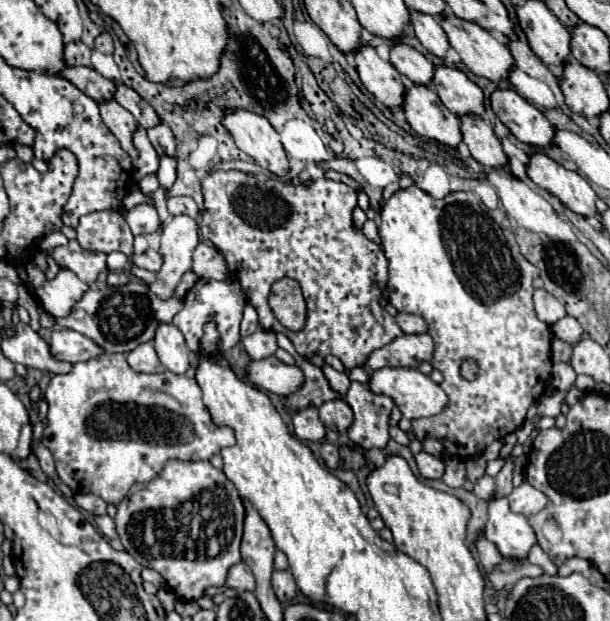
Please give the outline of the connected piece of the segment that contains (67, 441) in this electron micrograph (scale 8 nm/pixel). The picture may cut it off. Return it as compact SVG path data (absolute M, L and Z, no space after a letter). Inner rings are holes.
M106 353L90 361L74 363L70 373L54 375L50 379L44 397L48 401L48 415L42 443L54 457L56 475L74 493L92 493L102 497L106 503L120 503L130 485L136 481L152 481L170 457L182 461L208 461L212 455L220 453L220 449L236 443L232 427L220 427L212 421L212 415L202 401L202 391L196 379L188 379L186 375L176 375L172 371L164 371L158 375L134 373L122 353ZM148 409L158 411L160 415L160 441L152 441L148 437L144 425L150 413Z

